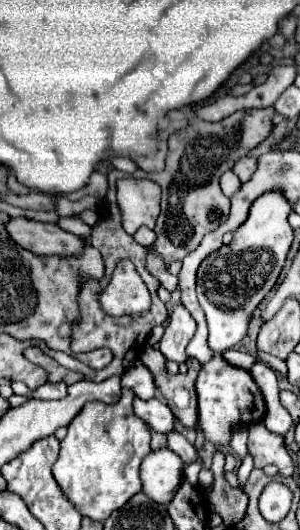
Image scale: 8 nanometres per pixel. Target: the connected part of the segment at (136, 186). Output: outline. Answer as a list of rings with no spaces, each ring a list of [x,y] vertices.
[[[120,179],[118,205],[122,209],[124,229],[134,235],[138,227],[154,229],[160,213],[161,189],[148,179]]]

